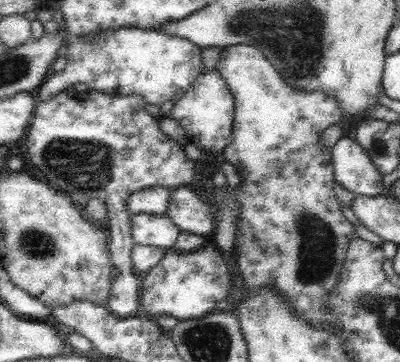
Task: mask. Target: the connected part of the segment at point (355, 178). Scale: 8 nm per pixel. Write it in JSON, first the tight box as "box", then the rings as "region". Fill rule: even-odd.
{"box":[330,137,383,196],"region":[[[342,137],[330,150],[334,179],[341,188],[347,189],[354,196],[383,195],[383,175],[355,140]]]}

